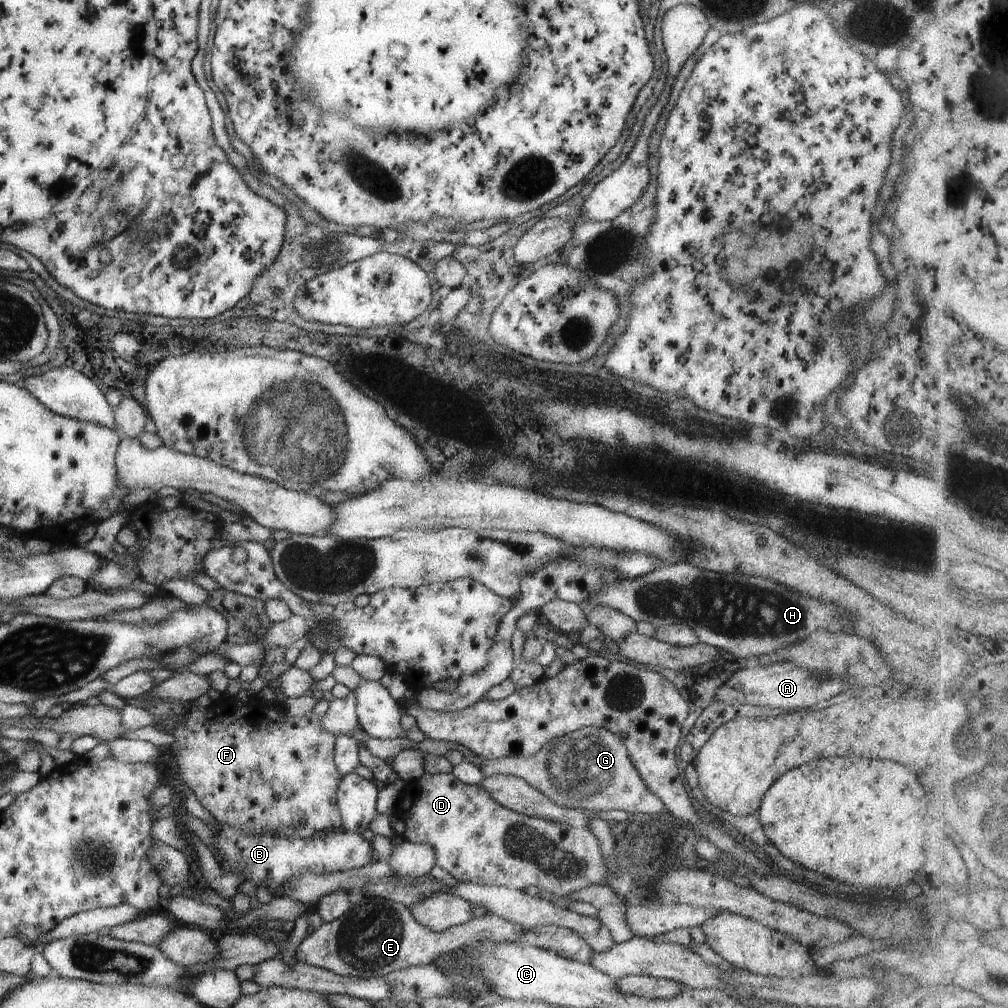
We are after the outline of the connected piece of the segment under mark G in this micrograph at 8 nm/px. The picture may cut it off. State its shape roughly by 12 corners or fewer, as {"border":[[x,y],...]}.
{"border":[[603,727],[529,756],[479,757],[560,807],[666,810],[623,741]]}

